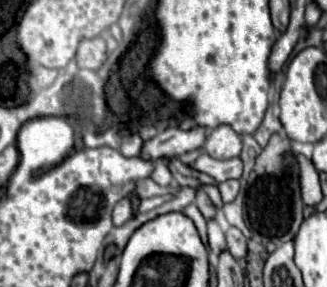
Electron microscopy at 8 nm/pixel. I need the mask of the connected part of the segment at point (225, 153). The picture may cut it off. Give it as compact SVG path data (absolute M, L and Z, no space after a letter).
M216 127L210 137L206 137L206 143L202 147L210 157L214 159L232 159L240 155L242 149L242 137L232 127Z

